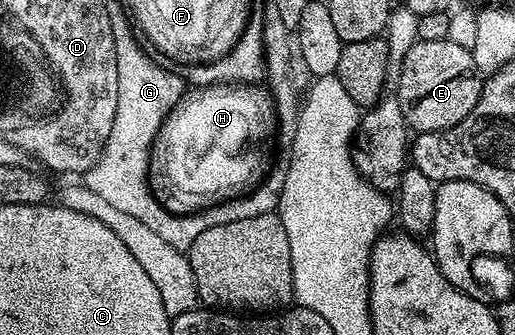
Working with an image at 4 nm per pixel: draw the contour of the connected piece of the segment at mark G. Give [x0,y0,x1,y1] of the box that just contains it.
[83,23,299,252]

